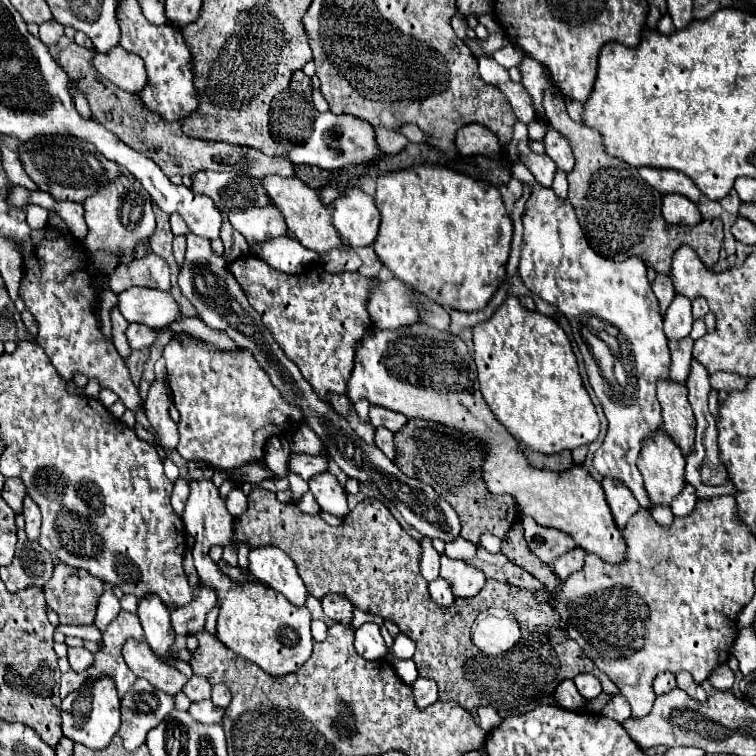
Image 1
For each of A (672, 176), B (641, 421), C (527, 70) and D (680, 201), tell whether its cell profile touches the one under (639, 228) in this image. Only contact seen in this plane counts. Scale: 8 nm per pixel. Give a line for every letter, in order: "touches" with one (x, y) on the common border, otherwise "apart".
A: touches (648, 182)
B: touches (594, 249)
C: touches (542, 103)
D: touches (670, 222)

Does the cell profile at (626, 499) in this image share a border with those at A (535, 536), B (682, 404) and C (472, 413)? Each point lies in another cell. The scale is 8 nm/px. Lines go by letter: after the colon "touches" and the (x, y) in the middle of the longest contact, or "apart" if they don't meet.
A: apart
B: apart
C: touches (609, 507)

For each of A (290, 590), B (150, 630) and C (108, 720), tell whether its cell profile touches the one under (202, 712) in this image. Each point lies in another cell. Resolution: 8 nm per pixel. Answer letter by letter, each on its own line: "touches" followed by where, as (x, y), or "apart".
A: apart
B: apart
C: apart

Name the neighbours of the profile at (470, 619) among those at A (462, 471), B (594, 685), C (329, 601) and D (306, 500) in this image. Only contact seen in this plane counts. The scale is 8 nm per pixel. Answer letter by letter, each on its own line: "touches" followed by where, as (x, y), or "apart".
A: apart
B: touches (592, 675)
C: touches (340, 595)
D: touches (302, 511)

